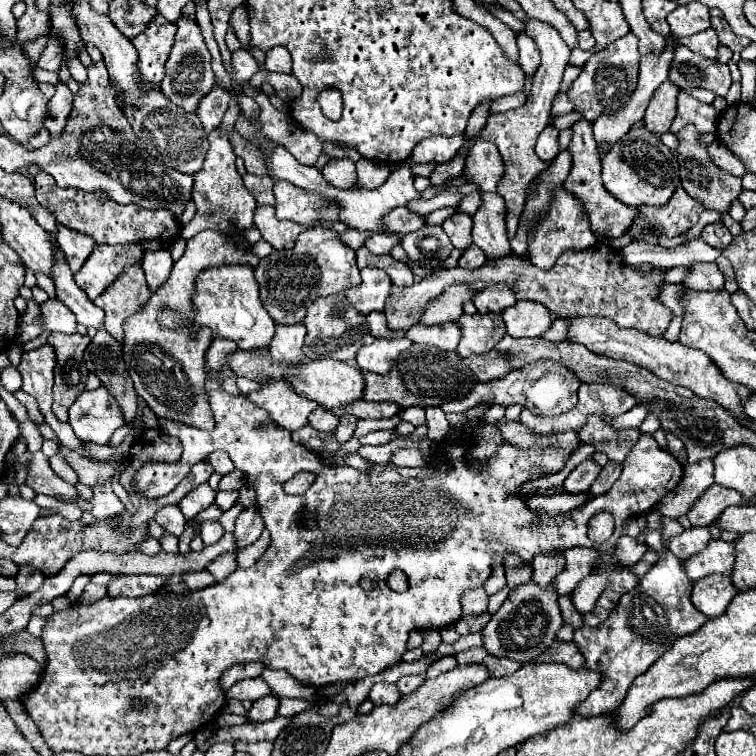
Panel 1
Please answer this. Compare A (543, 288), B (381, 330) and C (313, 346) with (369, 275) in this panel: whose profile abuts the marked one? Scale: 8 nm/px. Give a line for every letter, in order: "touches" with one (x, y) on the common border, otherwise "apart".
A: touches (387, 297)
B: touches (375, 311)
C: touches (351, 305)

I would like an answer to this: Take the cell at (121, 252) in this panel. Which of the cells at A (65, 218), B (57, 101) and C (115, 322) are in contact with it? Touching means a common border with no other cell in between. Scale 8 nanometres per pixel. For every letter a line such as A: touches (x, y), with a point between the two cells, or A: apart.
A: touches (117, 244)
B: apart
C: touches (116, 278)

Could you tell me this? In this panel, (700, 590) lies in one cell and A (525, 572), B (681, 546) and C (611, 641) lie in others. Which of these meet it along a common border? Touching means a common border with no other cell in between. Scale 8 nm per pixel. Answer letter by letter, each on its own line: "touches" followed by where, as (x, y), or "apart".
A: apart
B: apart
C: touches (693, 603)

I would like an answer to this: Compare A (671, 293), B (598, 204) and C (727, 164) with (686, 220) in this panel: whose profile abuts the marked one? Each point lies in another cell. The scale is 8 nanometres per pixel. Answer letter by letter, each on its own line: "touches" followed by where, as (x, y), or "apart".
A: apart
B: touches (634, 220)
C: apart

